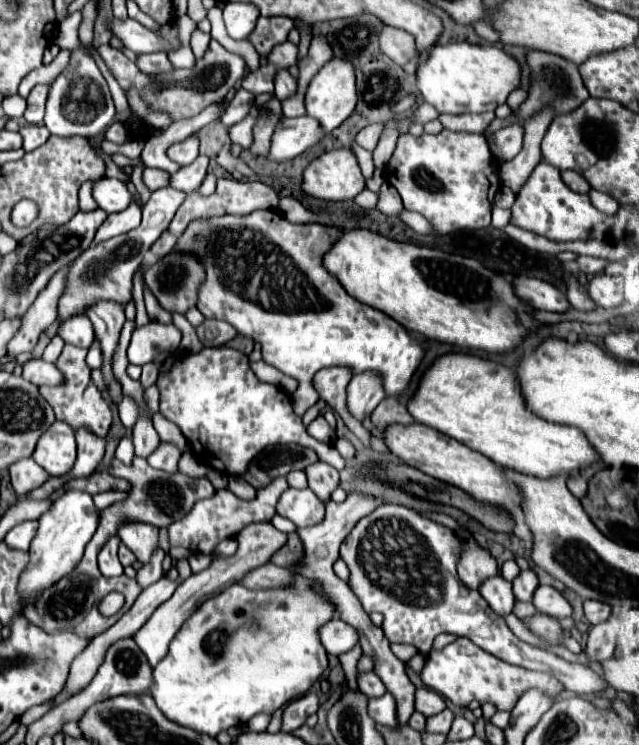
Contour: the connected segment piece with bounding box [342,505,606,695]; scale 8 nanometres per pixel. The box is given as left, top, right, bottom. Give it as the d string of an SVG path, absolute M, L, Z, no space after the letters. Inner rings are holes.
M398 505L376 507L370 515L358 521L358 525L342 543L342 559L346 561L350 569L350 589L356 593L366 613L378 611L384 615L382 629L384 629L384 635L390 639L390 643L410 643L418 647L422 655L428 655L436 635L452 633L458 637L468 637L482 651L510 665L518 665L518 667L534 669L534 671L548 671L558 681L562 681L562 685L568 691L576 695L598 695L606 689L606 681L598 673L594 673L590 667L580 663L568 663L550 651L538 649L530 643L516 639L516 635L508 629L504 619L490 609L490 605L482 599L482 595L464 597L464 585L456 573L458 555L460 555L460 543L452 529Z

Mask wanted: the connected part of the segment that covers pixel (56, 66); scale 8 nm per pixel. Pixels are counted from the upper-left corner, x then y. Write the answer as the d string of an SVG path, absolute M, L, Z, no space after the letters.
M60 51L58 57L56 57L50 65L42 65L42 67L30 71L30 73L22 79L18 93L20 93L22 97L28 97L28 93L30 93L32 87L36 87L36 85L50 85L50 83L56 79L56 75L66 67L68 55L70 55L70 51Z

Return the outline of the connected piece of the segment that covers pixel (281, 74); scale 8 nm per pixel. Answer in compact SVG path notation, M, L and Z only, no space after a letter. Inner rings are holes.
M286 69L278 71L278 75L276 75L276 97L280 101L284 101L284 99L292 97L296 91L298 91L298 81Z

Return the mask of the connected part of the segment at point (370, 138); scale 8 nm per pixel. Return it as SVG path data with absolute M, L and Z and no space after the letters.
M366 125L358 135L356 135L356 143L362 145L368 151L374 151L378 139L382 133L382 125Z

